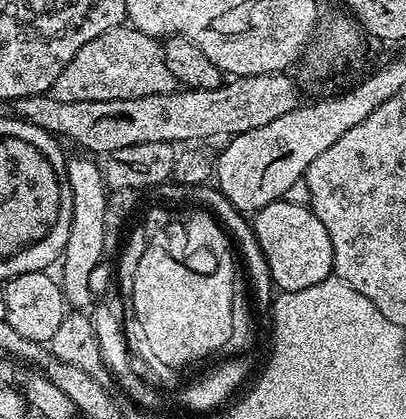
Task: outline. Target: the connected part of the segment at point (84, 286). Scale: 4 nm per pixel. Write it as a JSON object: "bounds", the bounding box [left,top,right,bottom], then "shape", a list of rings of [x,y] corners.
{"bounds":[58,156,108,311],"shape":[[[73,156],[68,163],[68,180],[72,182],[72,226],[70,227],[70,239],[66,239],[62,264],[59,266],[60,273],[58,272],[58,280],[64,291],[65,302],[76,311],[87,310],[93,304],[91,281],[105,260],[102,242],[106,236],[108,193],[101,166],[87,161],[87,159],[92,160],[87,156],[84,157],[75,158]]]}

